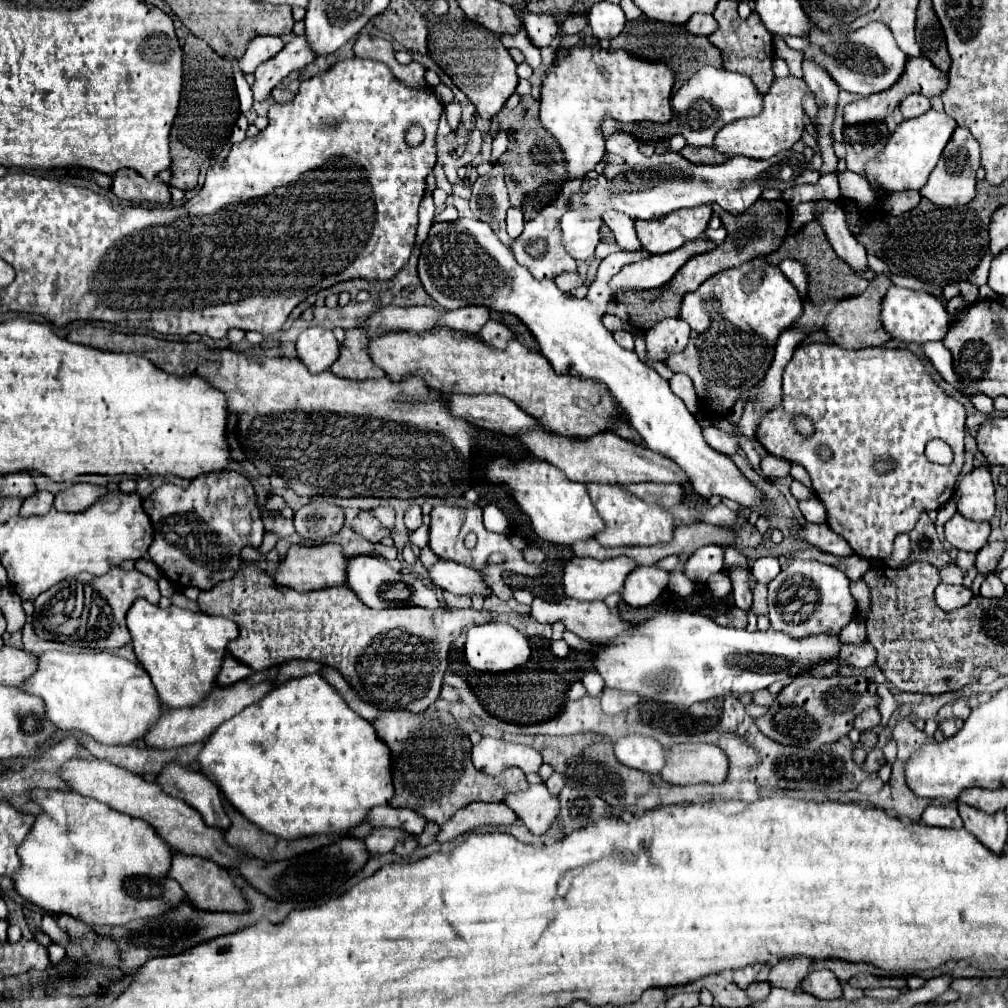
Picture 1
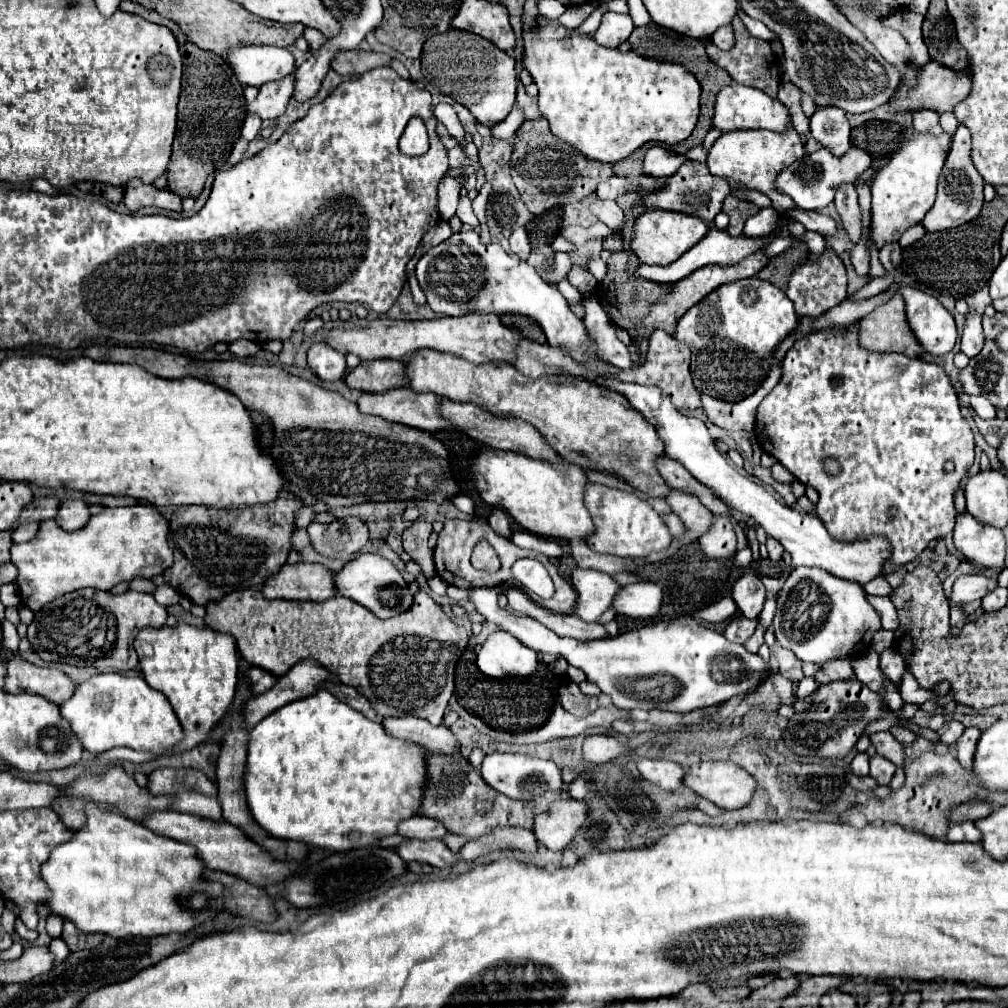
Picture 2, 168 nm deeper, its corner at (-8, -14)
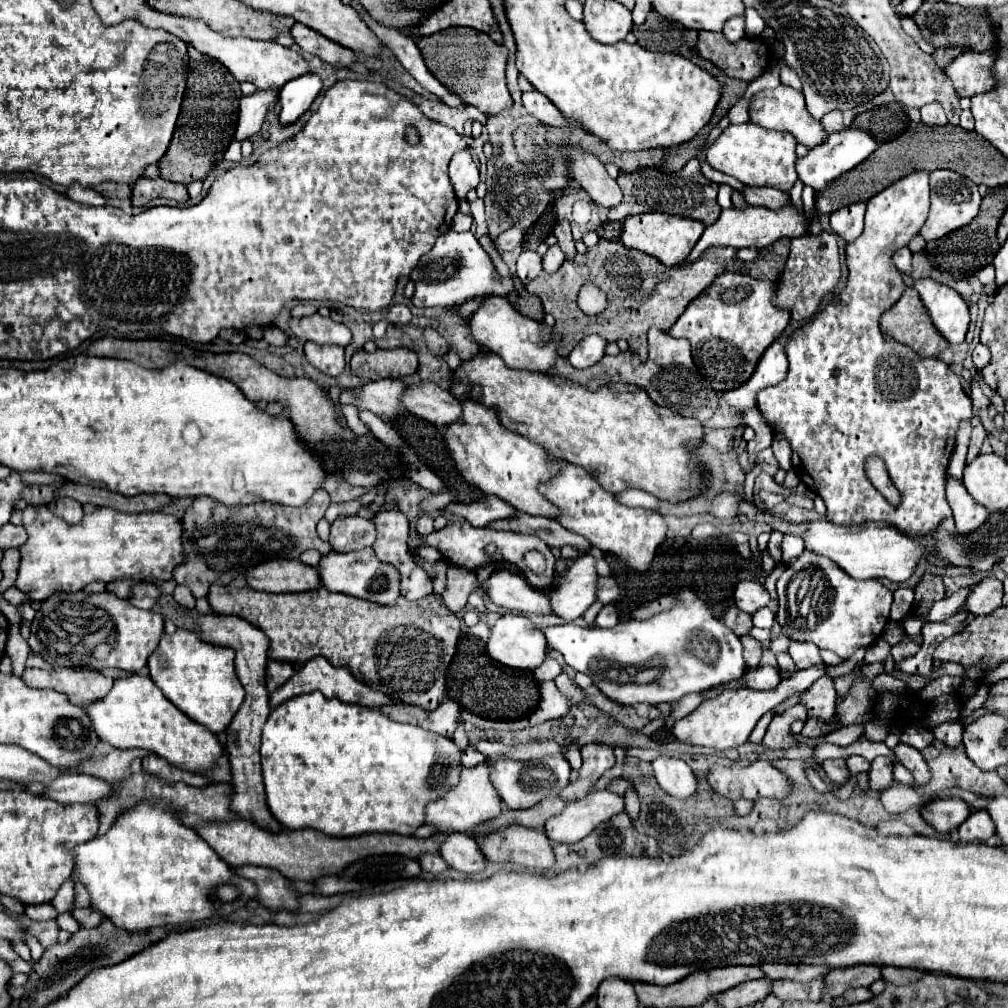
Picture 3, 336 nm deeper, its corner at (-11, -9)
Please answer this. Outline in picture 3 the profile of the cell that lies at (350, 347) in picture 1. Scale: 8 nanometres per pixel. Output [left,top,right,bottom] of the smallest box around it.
[352,349,418,379]

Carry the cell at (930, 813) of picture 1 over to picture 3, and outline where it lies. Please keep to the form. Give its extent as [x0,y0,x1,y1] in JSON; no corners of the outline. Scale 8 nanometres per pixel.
[958,811,994,841]

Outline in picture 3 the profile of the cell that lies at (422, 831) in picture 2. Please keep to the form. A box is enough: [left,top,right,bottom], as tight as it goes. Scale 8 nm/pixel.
[424,759,502,833]

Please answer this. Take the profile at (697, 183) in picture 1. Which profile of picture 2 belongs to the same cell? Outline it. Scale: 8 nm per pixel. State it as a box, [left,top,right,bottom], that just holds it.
[777,148,871,210]

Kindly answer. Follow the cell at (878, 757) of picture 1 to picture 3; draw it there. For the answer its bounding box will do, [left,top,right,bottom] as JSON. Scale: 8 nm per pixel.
[822,759,850,785]

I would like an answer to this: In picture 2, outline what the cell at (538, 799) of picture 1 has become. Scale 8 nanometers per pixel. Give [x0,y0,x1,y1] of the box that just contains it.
[535,800,589,850]

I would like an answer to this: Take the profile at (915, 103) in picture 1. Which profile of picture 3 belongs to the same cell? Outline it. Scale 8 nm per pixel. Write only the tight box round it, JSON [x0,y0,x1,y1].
[920,103,948,125]

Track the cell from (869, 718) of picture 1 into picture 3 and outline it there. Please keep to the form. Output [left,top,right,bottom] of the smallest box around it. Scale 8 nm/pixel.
[892,743,930,785]

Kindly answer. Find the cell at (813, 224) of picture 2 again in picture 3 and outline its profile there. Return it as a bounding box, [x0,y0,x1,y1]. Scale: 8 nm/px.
[742,187,790,211]

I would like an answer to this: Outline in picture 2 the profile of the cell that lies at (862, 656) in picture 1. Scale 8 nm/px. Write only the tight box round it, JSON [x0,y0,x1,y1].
[815,660,853,684]

